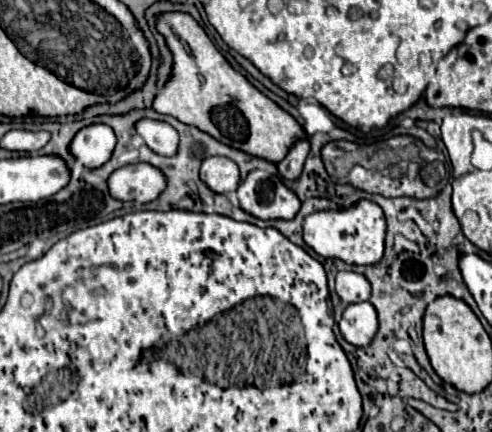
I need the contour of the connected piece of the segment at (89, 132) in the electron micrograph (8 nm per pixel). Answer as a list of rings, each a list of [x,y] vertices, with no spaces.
[[[94,123],[82,127],[70,143],[70,151],[88,169],[96,169],[104,165],[116,145],[114,131],[104,123]]]

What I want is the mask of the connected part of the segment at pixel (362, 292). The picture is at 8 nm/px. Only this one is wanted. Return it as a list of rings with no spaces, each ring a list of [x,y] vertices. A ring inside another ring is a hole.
[[[340,271],[336,275],[336,293],[340,295],[342,303],[362,303],[370,297],[370,283],[364,275],[354,271]]]

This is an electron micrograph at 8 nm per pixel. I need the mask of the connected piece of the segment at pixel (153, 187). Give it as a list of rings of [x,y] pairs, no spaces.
[[[136,163],[116,169],[108,181],[110,195],[120,201],[148,203],[166,189],[164,173],[150,163]]]

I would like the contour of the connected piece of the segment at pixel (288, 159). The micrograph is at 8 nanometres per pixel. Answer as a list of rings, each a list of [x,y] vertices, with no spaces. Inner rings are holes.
[[[298,139],[298,141],[290,147],[288,155],[278,163],[280,175],[286,177],[286,179],[298,179],[300,173],[302,173],[302,165],[304,165],[304,159],[306,159],[308,151],[310,151],[308,141],[306,141],[306,139]]]

